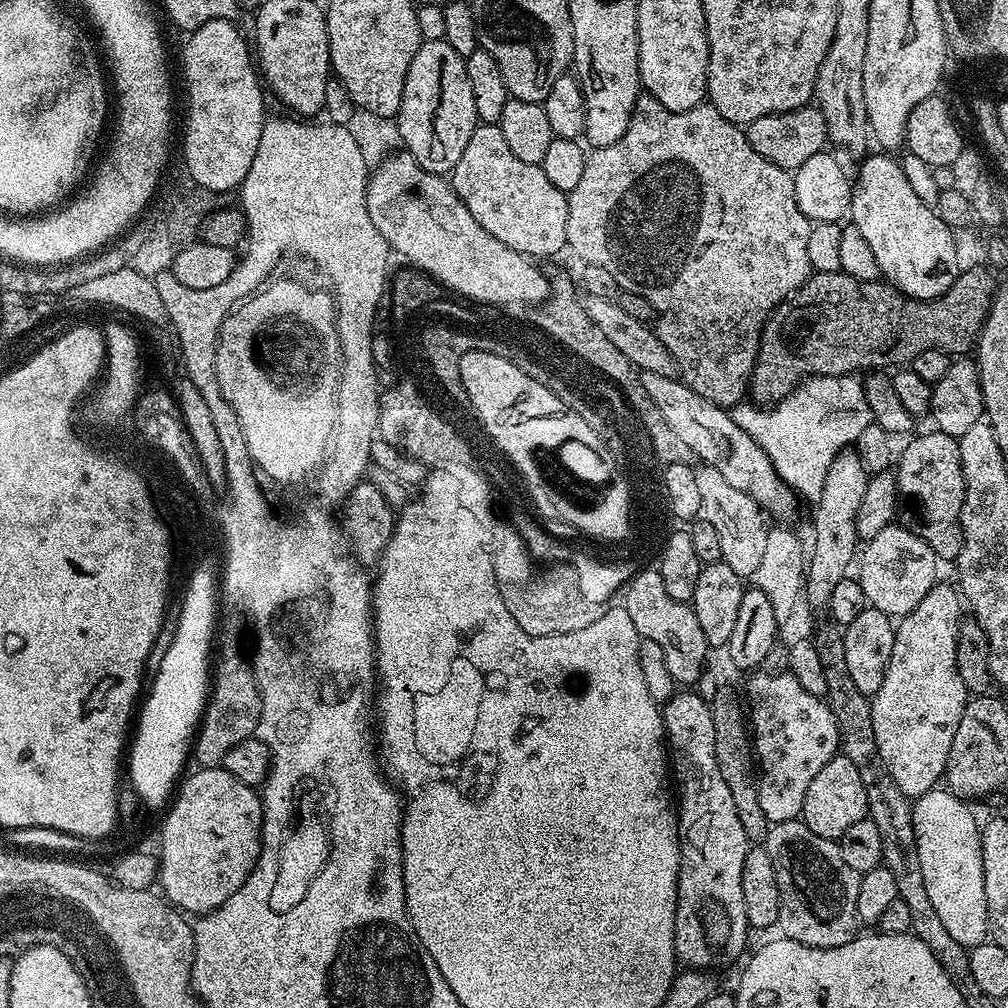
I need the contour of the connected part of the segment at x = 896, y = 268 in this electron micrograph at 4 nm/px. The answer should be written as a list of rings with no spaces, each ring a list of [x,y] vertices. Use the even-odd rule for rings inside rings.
[[[880,154],[884,156],[868,156],[865,155],[864,161],[860,164],[860,173],[854,176],[854,183],[852,186],[852,207],[850,209],[850,222],[851,224],[862,233],[862,238],[866,238],[866,242],[870,245],[870,250],[874,254],[874,258],[878,258],[878,266],[880,267],[880,275],[883,277],[887,283],[891,284],[892,287],[899,290],[899,292],[904,292],[908,296],[913,296],[915,300],[933,300],[936,296],[941,296],[941,294],[946,291],[947,288],[953,282],[956,281],[957,276],[960,275],[962,271],[962,263],[960,264],[960,256],[956,253],[956,240],[954,237],[953,229],[946,226],[946,222],[942,222],[942,218],[938,218],[935,207],[931,203],[928,204],[923,200],[922,197],[916,193],[916,188],[914,185],[908,181],[908,176],[906,173],[900,169],[900,164],[896,160],[891,160],[891,155]]]

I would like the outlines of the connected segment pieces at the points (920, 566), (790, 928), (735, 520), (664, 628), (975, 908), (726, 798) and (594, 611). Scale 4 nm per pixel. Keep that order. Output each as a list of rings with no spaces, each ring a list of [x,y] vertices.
[[[896,522],[878,530],[878,534],[874,534],[874,538],[863,545],[858,568],[859,564],[858,579],[862,594],[866,594],[871,607],[893,618],[910,614],[910,610],[914,610],[914,606],[918,606],[918,602],[922,602],[922,598],[926,598],[926,594],[930,594],[930,590],[938,583],[938,558],[934,550],[930,550],[930,546],[926,546],[918,534]]]
[[[803,819],[787,820],[769,827],[768,837],[762,840],[763,847],[770,854],[770,862],[774,862],[774,874],[778,874],[778,890],[780,891],[780,923],[779,931],[787,939],[805,944],[811,948],[833,948],[846,946],[858,934],[861,927],[858,918],[858,886],[861,873],[850,870],[850,866],[842,859],[837,841],[818,838],[814,830],[804,825]]]
[[[700,466],[696,468],[696,477],[698,491],[702,498],[700,516],[706,522],[710,522],[710,526],[714,526],[714,530],[718,533],[718,539],[722,545],[720,560],[726,566],[730,566],[734,574],[742,578],[752,578],[758,566],[761,565],[770,529],[765,513],[754,502],[754,498],[742,494],[742,490],[738,490],[735,486],[730,486],[730,482],[726,482],[726,478],[718,474],[718,470]]]
[[[655,567],[648,568],[645,572],[637,571],[623,589],[623,596],[622,606],[626,614],[630,614],[634,630],[638,630],[641,640],[655,642],[662,649],[662,654],[666,657],[666,670],[670,670],[677,685],[695,685],[706,672],[704,663],[708,660],[710,649],[706,634],[702,634],[698,614],[694,614],[691,603],[670,598],[666,582],[662,582],[662,574]]]
[[[947,787],[931,788],[926,794],[912,800],[912,821],[918,846],[918,862],[922,866],[922,878],[926,881],[926,894],[934,906],[934,914],[942,918],[946,931],[954,937],[954,942],[971,950],[989,939],[985,879],[983,878],[981,825],[976,825],[976,816],[969,805],[948,791]]]
[[[677,690],[673,692],[669,700],[663,701],[662,715],[664,717],[664,734],[666,748],[670,753],[670,768],[673,773],[680,775],[680,796],[678,792],[678,819],[680,821],[680,873],[678,874],[678,886],[676,887],[676,959],[681,965],[692,970],[716,970],[723,964],[732,964],[740,955],[743,957],[744,943],[748,940],[750,929],[746,918],[746,906],[742,902],[742,862],[746,862],[746,854],[750,847],[748,832],[744,829],[745,817],[740,807],[734,802],[734,794],[730,794],[730,786],[726,786],[726,778],[722,778],[722,770],[718,770],[718,758],[714,758],[714,718],[712,717],[712,705],[699,695],[696,690]]]
[[[523,541],[498,542],[492,548],[492,565],[499,593],[506,603],[506,610],[526,633],[534,637],[558,636],[572,633],[590,622],[596,622],[600,615],[611,615],[610,602],[589,602],[578,587],[578,574],[571,563],[554,564],[534,578],[534,565]]]

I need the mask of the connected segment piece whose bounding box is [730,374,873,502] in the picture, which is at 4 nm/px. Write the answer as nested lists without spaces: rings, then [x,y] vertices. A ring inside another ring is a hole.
[[[855,375],[809,376],[784,400],[771,406],[741,402],[730,410],[734,422],[762,446],[787,488],[809,502],[820,499],[826,472],[839,452],[855,445],[858,434],[873,423],[864,385]]]

